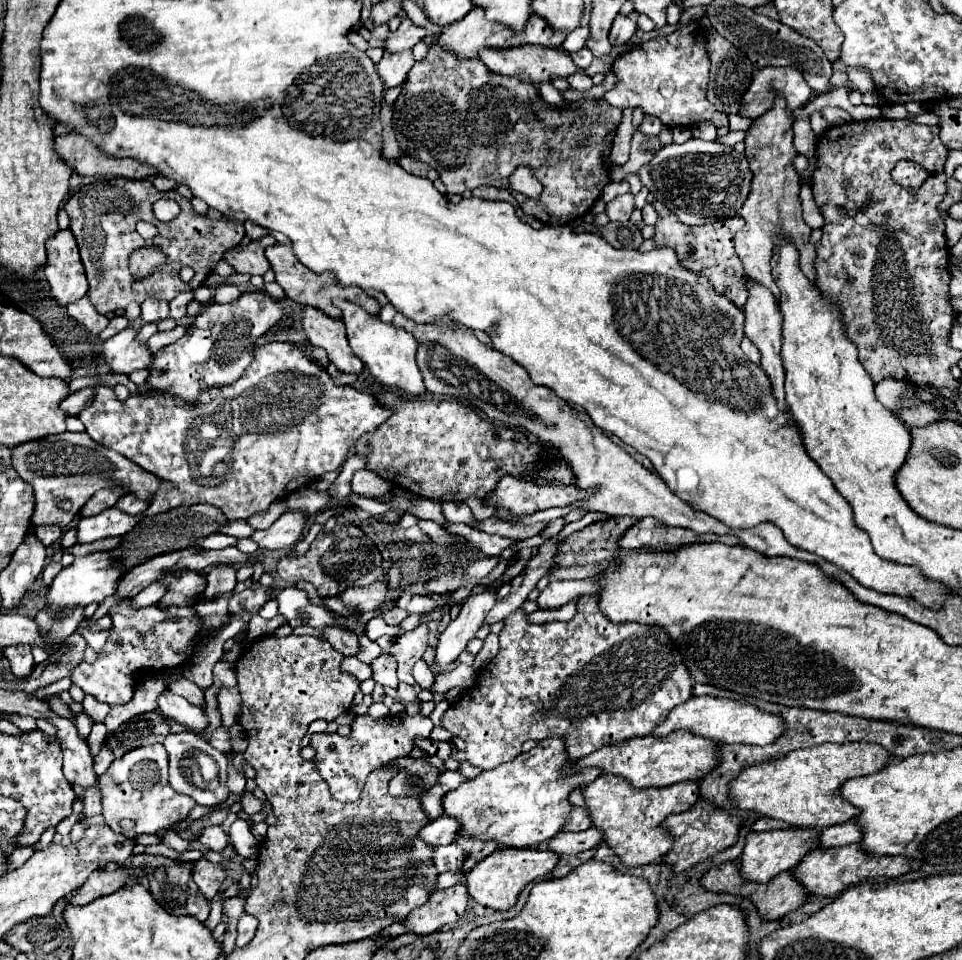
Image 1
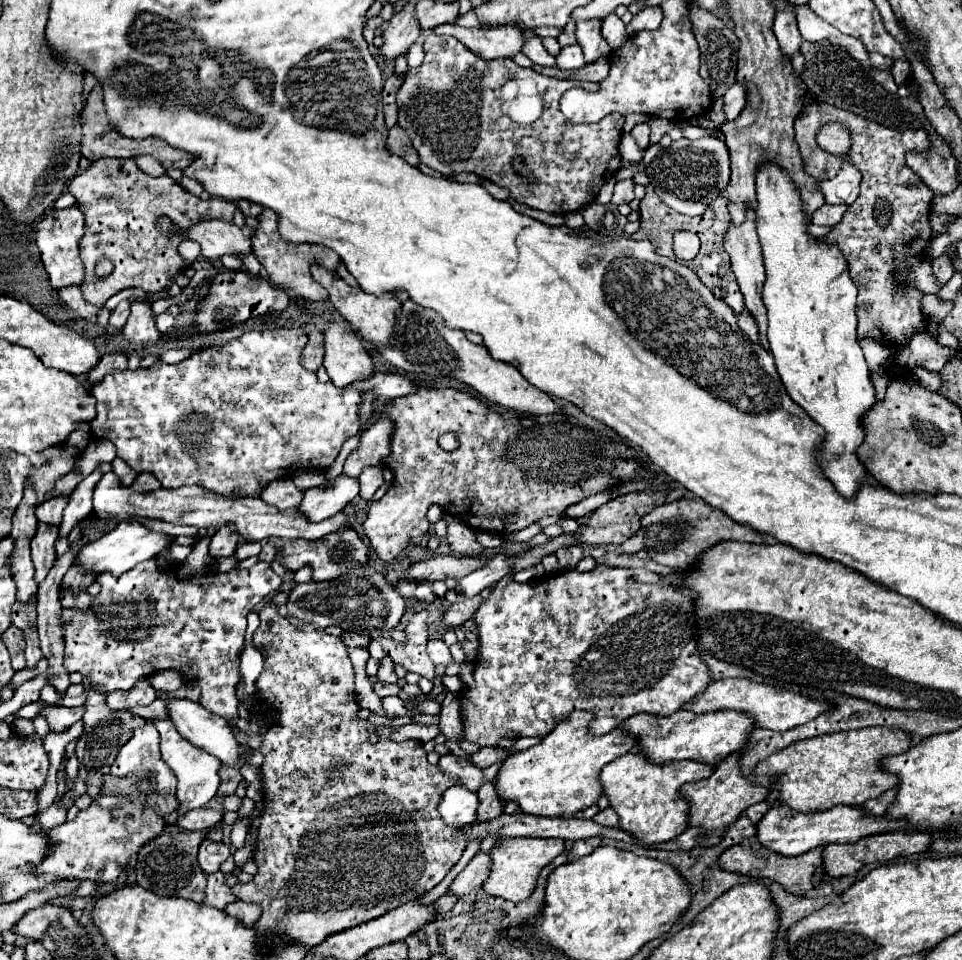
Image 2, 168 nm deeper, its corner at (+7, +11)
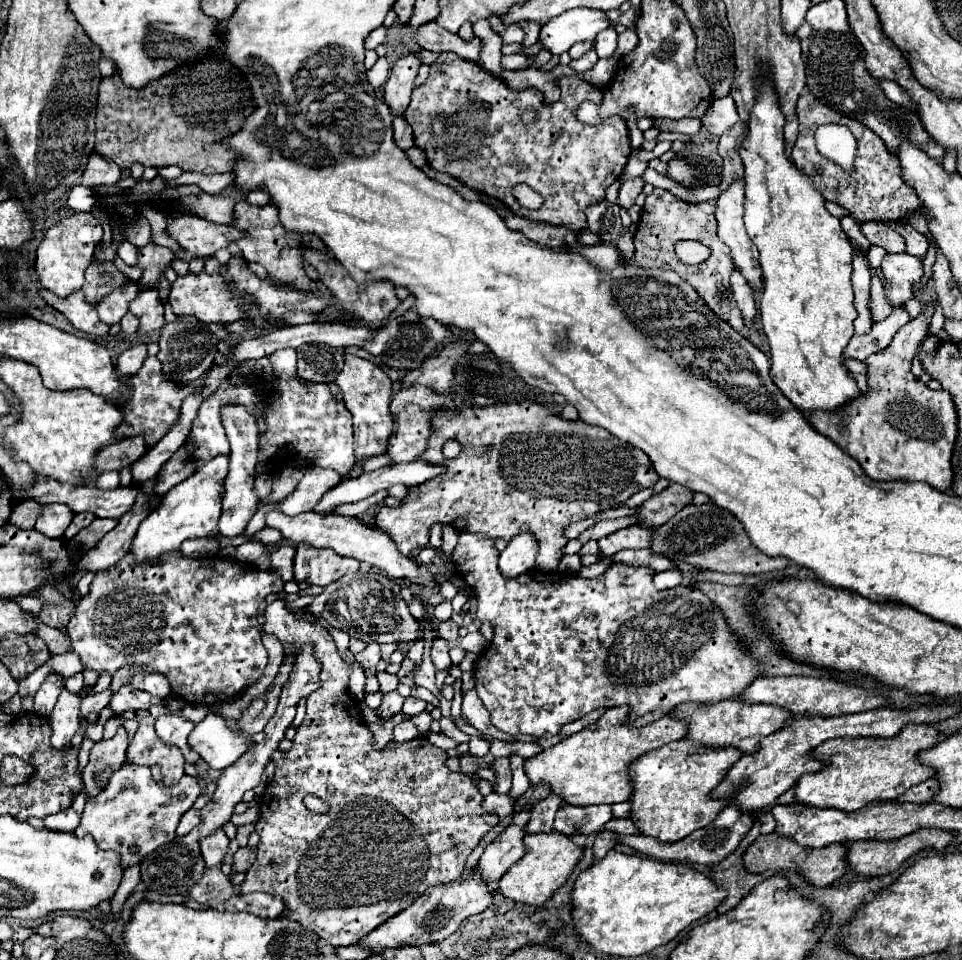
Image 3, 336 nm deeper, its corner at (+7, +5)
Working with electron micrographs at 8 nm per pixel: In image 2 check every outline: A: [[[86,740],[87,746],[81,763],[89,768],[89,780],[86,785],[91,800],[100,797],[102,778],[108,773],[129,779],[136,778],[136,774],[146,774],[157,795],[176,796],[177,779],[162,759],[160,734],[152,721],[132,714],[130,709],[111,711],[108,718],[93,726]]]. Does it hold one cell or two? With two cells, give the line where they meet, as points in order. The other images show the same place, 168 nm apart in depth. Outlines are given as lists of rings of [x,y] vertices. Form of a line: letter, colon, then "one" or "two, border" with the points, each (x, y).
A: two, border (148, 722), (138, 727), (118, 750), (110, 765), (110, 772)

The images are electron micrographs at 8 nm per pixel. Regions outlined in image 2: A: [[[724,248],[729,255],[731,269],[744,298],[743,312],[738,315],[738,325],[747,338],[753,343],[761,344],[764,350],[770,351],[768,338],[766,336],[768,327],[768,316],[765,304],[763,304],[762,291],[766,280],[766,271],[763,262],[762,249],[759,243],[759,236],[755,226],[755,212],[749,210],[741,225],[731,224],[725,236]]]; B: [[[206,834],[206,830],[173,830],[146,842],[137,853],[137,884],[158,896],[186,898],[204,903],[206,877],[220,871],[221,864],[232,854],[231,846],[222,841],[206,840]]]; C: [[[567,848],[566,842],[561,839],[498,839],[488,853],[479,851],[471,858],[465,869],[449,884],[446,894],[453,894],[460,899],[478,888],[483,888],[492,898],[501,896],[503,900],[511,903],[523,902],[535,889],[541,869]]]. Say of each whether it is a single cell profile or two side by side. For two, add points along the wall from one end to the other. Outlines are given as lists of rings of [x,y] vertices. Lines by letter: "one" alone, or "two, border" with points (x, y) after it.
A: two, border (745, 309), (756, 322), (758, 342)
B: two, border (205, 839), (198, 845), (196, 862), (207, 875)
C: two, border (488, 853), (489, 870), (481, 885), (482, 887)

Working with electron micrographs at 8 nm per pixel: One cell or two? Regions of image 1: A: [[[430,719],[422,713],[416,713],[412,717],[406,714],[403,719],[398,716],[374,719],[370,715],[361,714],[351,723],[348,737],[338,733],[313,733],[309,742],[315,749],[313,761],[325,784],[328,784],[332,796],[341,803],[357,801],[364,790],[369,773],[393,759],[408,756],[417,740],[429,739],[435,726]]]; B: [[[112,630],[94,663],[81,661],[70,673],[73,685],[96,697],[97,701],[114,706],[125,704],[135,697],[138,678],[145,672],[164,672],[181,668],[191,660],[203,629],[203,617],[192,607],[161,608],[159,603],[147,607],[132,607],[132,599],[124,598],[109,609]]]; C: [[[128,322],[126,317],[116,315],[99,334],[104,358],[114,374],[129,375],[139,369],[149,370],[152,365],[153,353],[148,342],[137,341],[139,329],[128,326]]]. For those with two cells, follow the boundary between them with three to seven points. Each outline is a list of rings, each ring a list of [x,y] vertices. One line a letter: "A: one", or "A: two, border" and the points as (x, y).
A: one
B: one
C: two, border (129, 326), (115, 334), (102, 341)

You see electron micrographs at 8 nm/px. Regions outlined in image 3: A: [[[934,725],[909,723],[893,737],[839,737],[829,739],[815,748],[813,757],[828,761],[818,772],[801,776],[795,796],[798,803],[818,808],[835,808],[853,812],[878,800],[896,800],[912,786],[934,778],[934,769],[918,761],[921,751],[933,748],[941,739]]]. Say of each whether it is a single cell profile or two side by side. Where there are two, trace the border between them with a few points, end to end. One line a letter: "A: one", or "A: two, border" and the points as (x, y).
A: one

